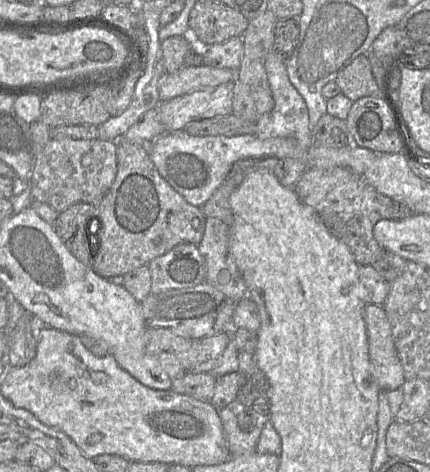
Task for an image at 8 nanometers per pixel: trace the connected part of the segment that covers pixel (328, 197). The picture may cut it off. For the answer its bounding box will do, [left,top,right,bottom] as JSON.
[293,167,414,265]

